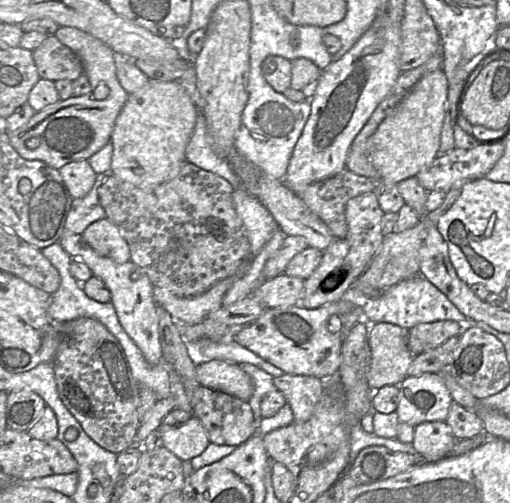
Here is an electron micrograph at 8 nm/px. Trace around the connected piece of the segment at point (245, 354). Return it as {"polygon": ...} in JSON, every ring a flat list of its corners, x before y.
{"polygon":[[208,337,186,343,189,357,193,363,206,363,211,360,224,360,231,363,250,363,270,374,273,378,285,373,278,367,264,360,254,352,239,345,233,339,213,340]]}

